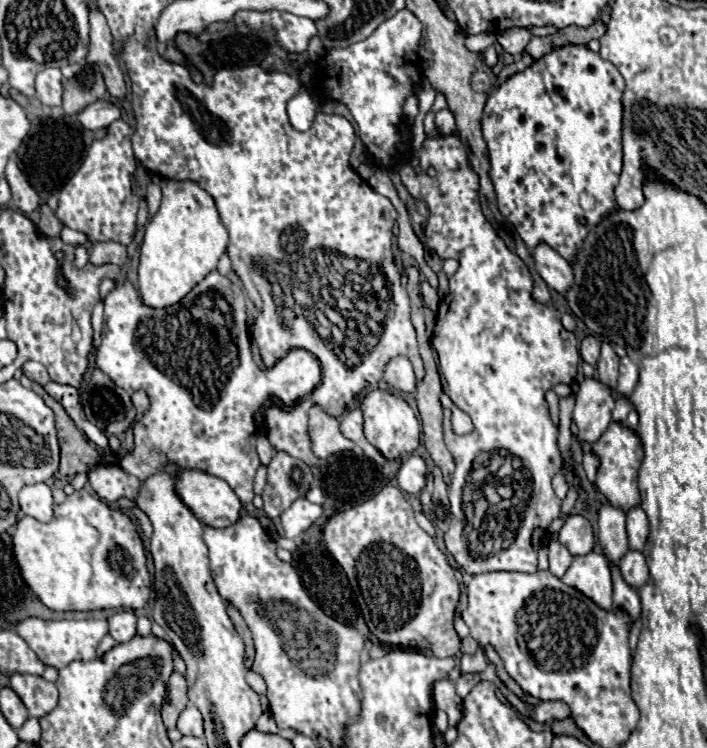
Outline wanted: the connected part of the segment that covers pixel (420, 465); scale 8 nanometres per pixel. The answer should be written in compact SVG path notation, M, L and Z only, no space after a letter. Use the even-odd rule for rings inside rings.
M412 455L402 463L402 467L396 475L396 481L402 491L420 493L424 489L424 473L426 473L424 459L418 455Z

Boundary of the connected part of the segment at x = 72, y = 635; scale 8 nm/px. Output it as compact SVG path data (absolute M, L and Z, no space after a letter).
M30 617L16 625L14 629L30 649L40 657L44 665L52 665L56 669L66 667L68 663L80 659L90 661L96 657L96 647L102 637L108 633L108 623L104 619L86 619L86 621L44 621L38 617Z

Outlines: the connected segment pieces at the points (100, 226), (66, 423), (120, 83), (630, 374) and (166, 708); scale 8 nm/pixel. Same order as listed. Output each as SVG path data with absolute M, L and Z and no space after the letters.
M118 119L108 127L104 139L98 139L90 145L84 163L62 187L56 209L58 219L70 229L84 231L90 241L118 241L128 245L134 235L136 213L140 205L140 197L130 189L134 169L136 159L132 155L130 125Z
M22 375L20 383L28 389L36 391L44 399L44 403L54 411L58 441L60 441L60 473L62 475L76 475L76 473L84 473L92 465L96 465L100 461L100 455L96 453L96 449L90 443L86 443L84 433L74 425L74 421L68 417L64 407L56 399L52 399L42 389L42 385L30 381L28 377Z
M92 9L92 13L90 13L90 47L88 47L86 63L98 65L98 69L104 75L108 93L122 99L126 95L124 75L120 71L112 43L114 43L114 39L112 39L112 33L108 29L104 15L98 9Z
M628 357L620 359L620 377L618 377L618 385L616 391L620 395L630 395L634 391L638 383L638 365L632 363Z
M172 673L168 681L168 701L162 705L162 719L166 729L176 727L176 719L180 711L186 707L188 695L186 695L186 679L180 673Z

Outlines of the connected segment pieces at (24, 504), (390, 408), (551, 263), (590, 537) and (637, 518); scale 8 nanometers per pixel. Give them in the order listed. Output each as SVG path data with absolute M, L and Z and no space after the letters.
M38 483L38 485L28 485L20 491L20 507L26 515L38 519L38 521L52 521L52 507L54 507L54 499L52 499L52 491L46 483Z
M374 389L368 397L364 397L364 435L388 461L412 455L420 443L420 431L422 425L418 417L400 395Z
M548 245L534 247L532 255L536 261L536 269L546 281L546 285L558 291L560 295L566 295L566 291L574 285L574 273L572 273L570 263L564 257L560 257L554 249L550 249Z
M568 515L558 533L558 541L572 555L586 555L594 547L594 531L590 521L584 515Z
M634 507L626 513L626 531L628 531L628 545L632 551L642 551L648 539L648 519L642 507Z

